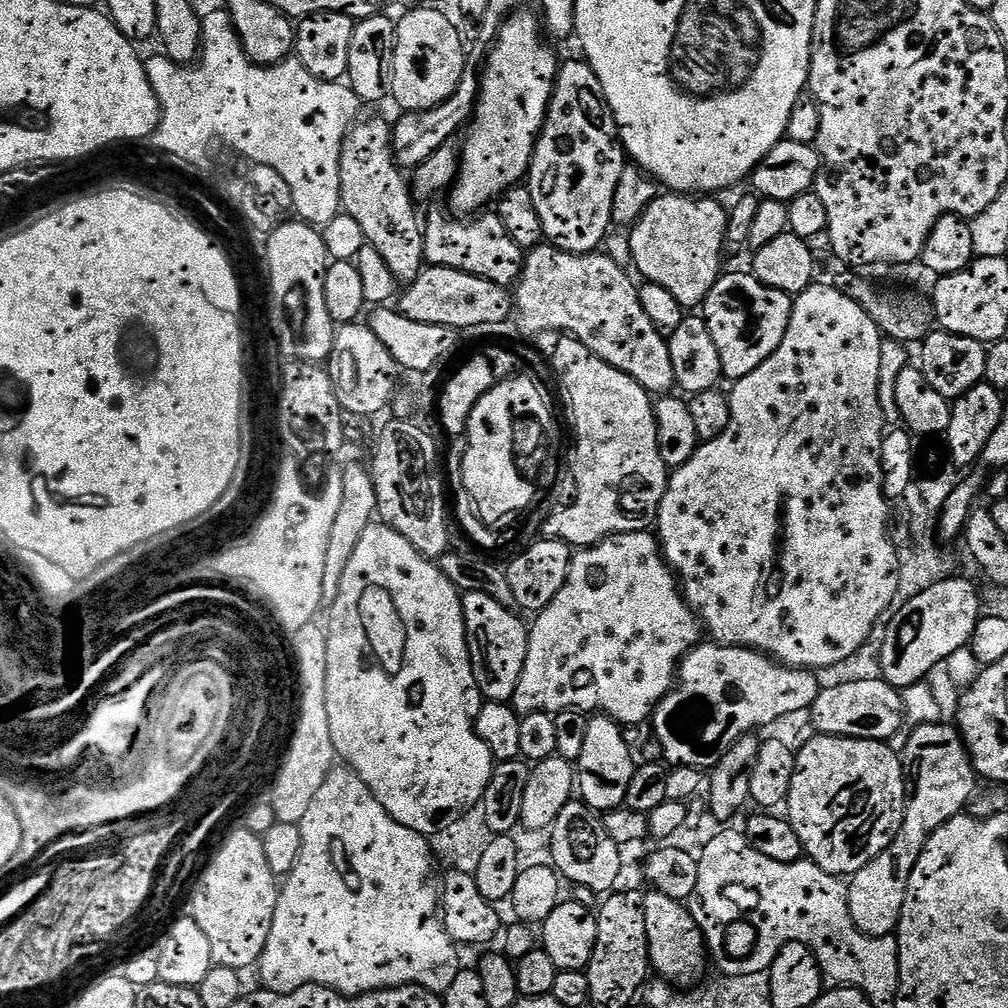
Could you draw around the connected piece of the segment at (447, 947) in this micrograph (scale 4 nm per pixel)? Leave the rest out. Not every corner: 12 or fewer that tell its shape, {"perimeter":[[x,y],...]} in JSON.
{"perimeter":[[322,782],[258,961],[364,996],[462,971],[429,837]]}

